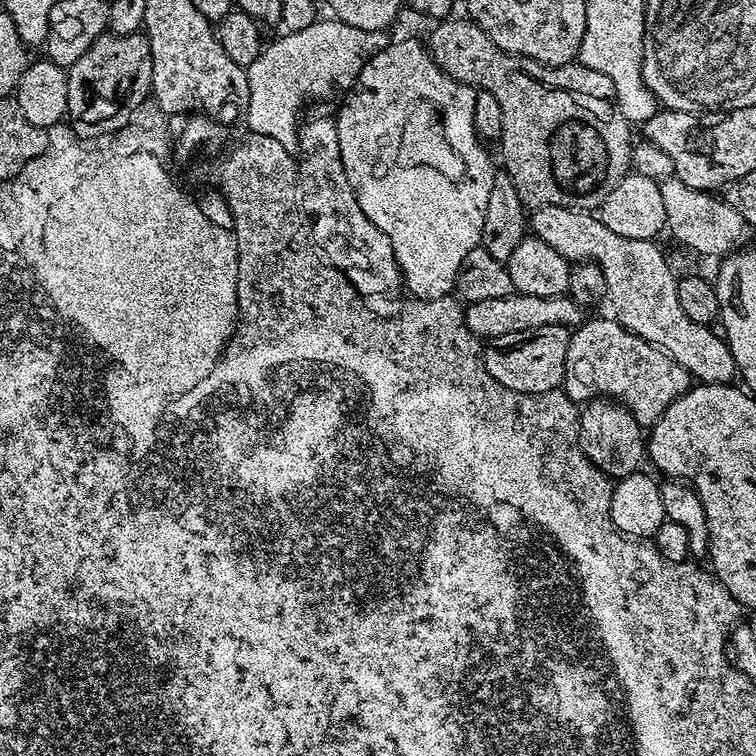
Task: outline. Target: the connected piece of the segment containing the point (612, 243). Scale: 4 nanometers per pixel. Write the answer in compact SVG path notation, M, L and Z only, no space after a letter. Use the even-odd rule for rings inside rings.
M562 206L531 209L530 232L570 262L597 264L606 278L606 300L612 303L614 319L638 338L663 350L688 371L693 381L732 384L737 379L734 354L728 341L715 327L694 322L682 310L676 289L677 273L672 273L656 240L622 238L622 234L614 234L610 226L603 224L599 215Z

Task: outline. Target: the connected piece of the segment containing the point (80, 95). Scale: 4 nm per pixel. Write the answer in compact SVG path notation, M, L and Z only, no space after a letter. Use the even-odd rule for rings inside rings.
M143 31L130 34L101 34L67 69L67 123L77 137L107 138L126 126L127 120L145 107L152 91L150 42Z

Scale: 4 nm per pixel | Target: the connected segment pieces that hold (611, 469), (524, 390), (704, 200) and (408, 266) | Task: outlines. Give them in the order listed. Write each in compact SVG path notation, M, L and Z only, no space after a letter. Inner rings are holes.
M605 397L587 401L577 419L577 432L584 456L609 479L626 477L641 467L646 454L644 430L623 404Z
M562 324L538 326L534 330L521 330L519 334L502 334L502 338L494 338L483 345L484 365L494 378L506 390L514 390L522 394L542 394L557 391L564 383L564 363L568 349L569 329Z
M669 178L660 184L662 203L666 205L666 228L680 244L685 244L700 256L723 258L739 249L744 235L750 232L749 225L727 201L719 195L686 186L686 182Z
M483 143L477 148L460 148L454 158L460 162L462 170L458 176L448 176L440 168L430 164L404 164L400 160L402 147L394 148L394 152L384 152L384 160L388 160L388 184L376 184L380 188L380 196L376 200L364 200L364 192L360 192L358 206L364 204L362 214L390 238L390 246L394 246L394 258L402 273L402 284L413 292L416 300L443 300L456 287L456 275L462 266L462 258L470 254L480 243L482 224L489 201L494 169L488 161L487 147Z

